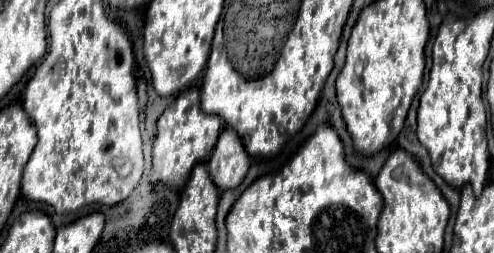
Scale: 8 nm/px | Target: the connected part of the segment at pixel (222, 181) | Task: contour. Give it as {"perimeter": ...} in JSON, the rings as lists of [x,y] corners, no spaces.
{"perimeter":[[[224,129],[224,133],[220,133],[220,141],[216,143],[216,153],[208,159],[208,173],[214,185],[220,191],[236,189],[248,173],[248,167],[250,157],[244,153],[240,141],[236,141],[236,133],[232,133],[232,129]]]}

